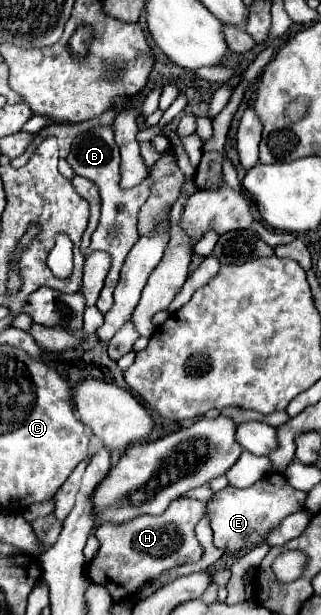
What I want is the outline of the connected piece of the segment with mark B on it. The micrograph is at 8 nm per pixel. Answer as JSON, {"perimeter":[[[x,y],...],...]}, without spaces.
{"perimeter":[[[96,128],[96,130],[86,132],[84,136],[80,136],[66,160],[78,176],[84,176],[84,178],[96,182],[96,186],[100,188],[102,216],[100,216],[100,224],[98,224],[96,232],[92,234],[92,244],[86,252],[102,250],[102,252],[108,252],[112,256],[112,266],[110,266],[110,272],[106,276],[106,284],[104,284],[100,298],[98,298],[98,310],[108,312],[114,304],[112,292],[118,284],[120,268],[122,268],[130,248],[138,240],[138,210],[150,196],[152,180],[150,180],[150,176],[146,176],[146,180],[142,180],[134,188],[128,188],[128,190],[120,188],[120,154],[118,154],[118,146],[114,144],[112,128]]]}

